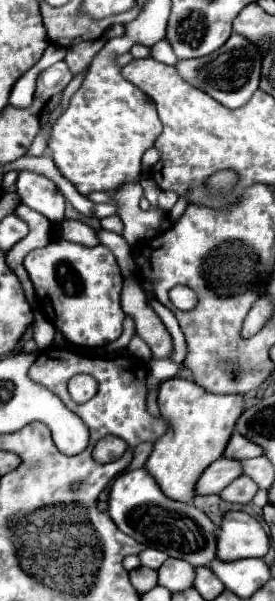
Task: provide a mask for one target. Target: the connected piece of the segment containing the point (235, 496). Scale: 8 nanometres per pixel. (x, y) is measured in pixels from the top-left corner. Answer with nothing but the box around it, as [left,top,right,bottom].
[220,475,258,505]

